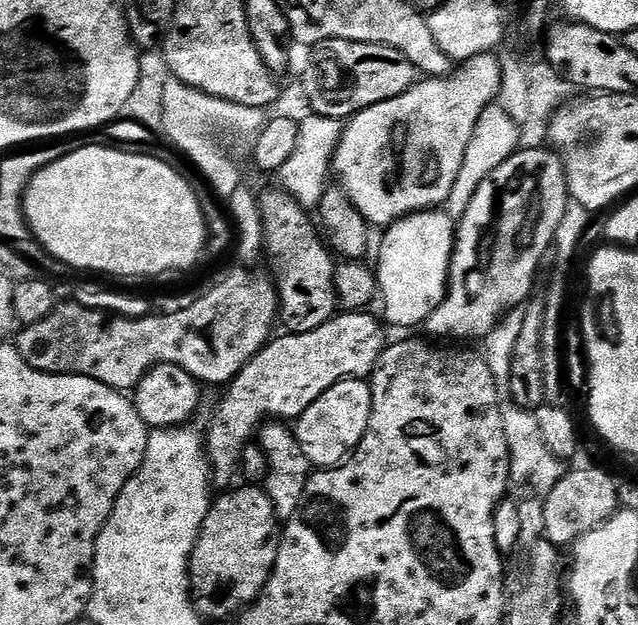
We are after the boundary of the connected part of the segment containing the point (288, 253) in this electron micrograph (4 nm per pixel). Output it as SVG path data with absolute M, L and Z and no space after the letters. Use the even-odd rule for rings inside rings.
M276 189L276 191L266 191L261 193L260 195L260 206L261 206L261 213L262 213L262 219L263 219L263 229L265 231L265 250L268 252L268 255L271 255L272 258L274 258L274 263L276 266L278 266L278 275L276 274L276 286L278 288L278 301L280 304L280 323L289 334L295 335L296 333L312 333L312 329L320 329L320 325L324 325L329 321L330 319L334 318L336 312L339 310L340 304L338 301L338 294L336 293L336 289L334 288L334 268L336 266L336 259L335 256L332 254L331 248L327 246L325 242L322 243L320 240L318 240L318 231L319 228L316 226L314 228L314 223L312 220L309 219L311 217L308 214L308 211L301 206L289 194L289 192L283 190L283 189Z

